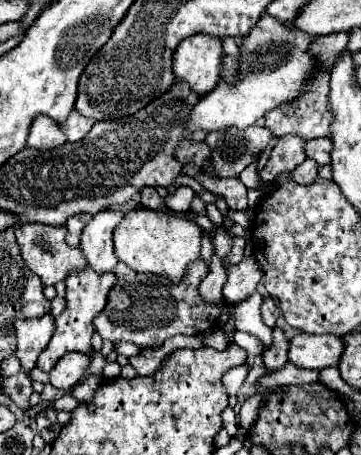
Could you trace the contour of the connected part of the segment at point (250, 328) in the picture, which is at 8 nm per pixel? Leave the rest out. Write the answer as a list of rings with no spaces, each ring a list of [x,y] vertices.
[[[253,292],[247,300],[235,304],[235,324],[237,324],[235,328],[241,332],[257,336],[263,342],[263,346],[269,348],[273,330],[267,328],[261,320],[261,314],[259,314],[261,300],[263,300],[263,296],[259,292]]]

